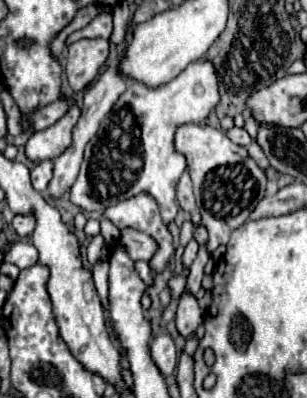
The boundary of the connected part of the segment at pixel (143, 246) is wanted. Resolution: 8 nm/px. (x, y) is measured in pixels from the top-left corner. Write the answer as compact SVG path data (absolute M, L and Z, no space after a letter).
M124 228L120 232L120 244L126 248L126 252L132 260L148 262L152 258L152 254L156 252L156 242L148 234L132 230L132 228Z

